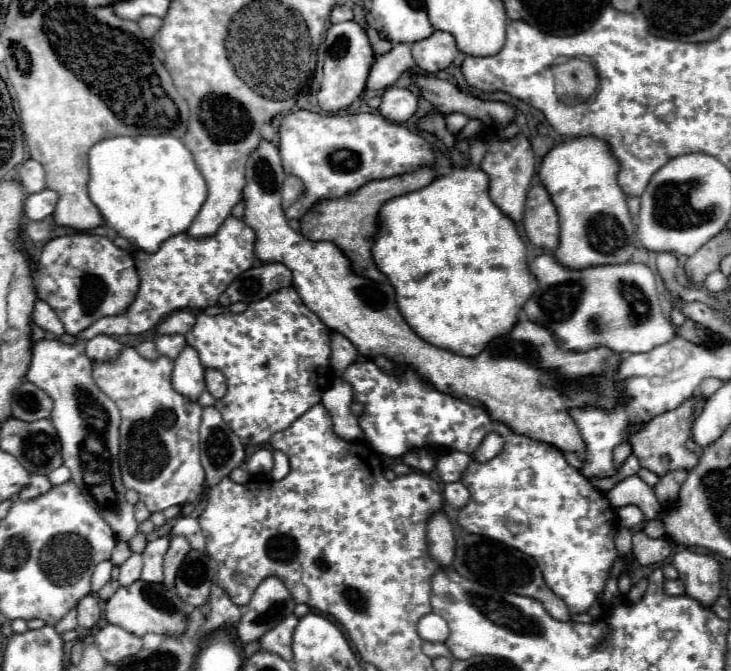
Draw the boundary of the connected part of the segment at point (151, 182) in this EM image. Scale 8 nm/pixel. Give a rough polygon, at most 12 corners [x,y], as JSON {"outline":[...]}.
{"outline":[[172,135],[90,149],[88,195],[146,253],[206,201]]}

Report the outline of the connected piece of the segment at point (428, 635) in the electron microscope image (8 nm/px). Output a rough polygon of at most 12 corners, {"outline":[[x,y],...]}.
{"outline":[[428,613],[418,621],[418,635],[432,643],[448,637],[446,621]]}

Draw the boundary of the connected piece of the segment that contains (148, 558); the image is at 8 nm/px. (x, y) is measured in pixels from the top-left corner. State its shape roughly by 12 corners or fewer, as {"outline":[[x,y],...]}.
{"outline":[[168,537],[150,541],[142,553],[142,581],[164,583],[162,559]]}

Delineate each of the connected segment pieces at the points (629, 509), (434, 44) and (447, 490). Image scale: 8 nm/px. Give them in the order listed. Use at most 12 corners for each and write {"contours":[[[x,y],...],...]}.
{"contours":[[[634,505],[618,507],[620,527],[630,531],[646,525],[642,511]],[[444,31],[412,43],[416,65],[426,73],[446,69],[458,55]],[[448,483],[444,497],[454,509],[468,503],[470,493],[462,483]]]}

